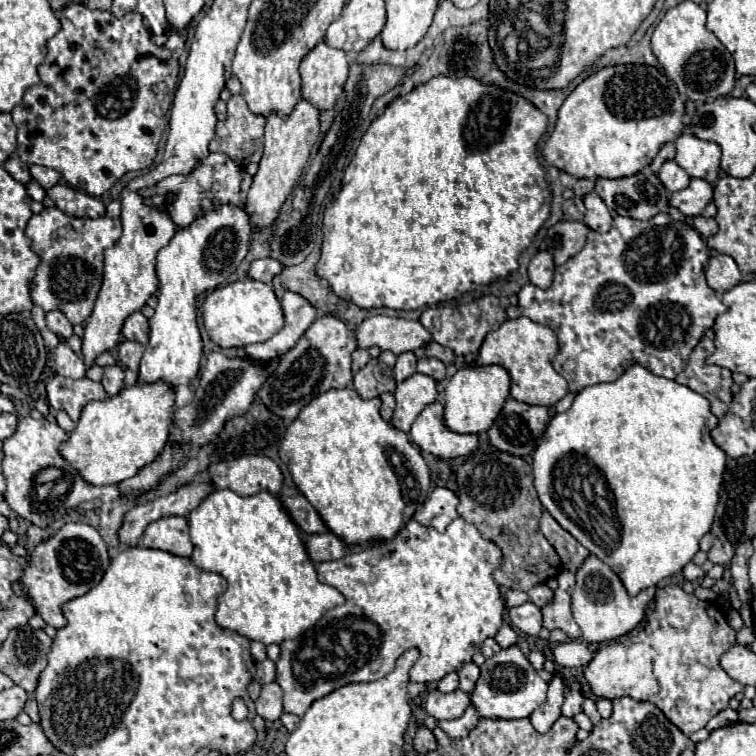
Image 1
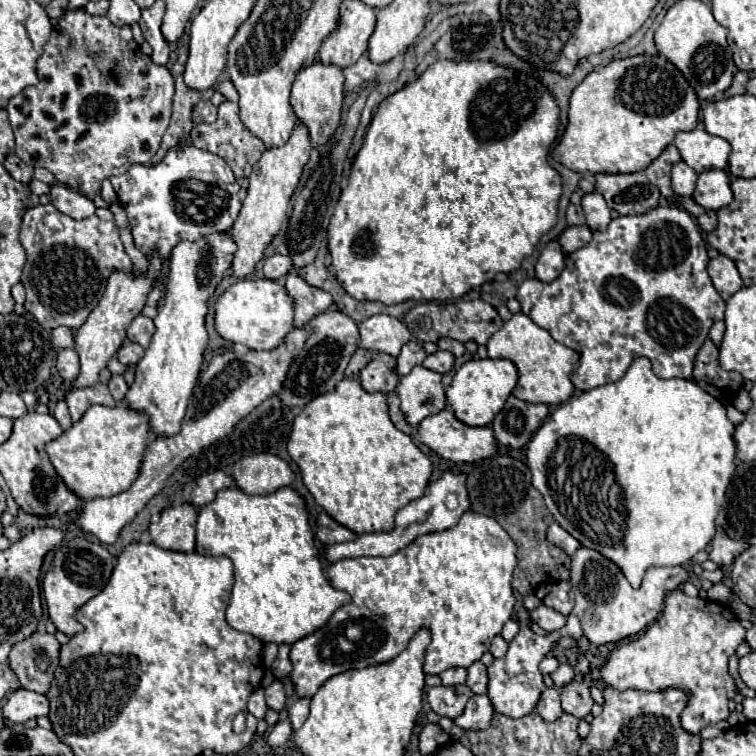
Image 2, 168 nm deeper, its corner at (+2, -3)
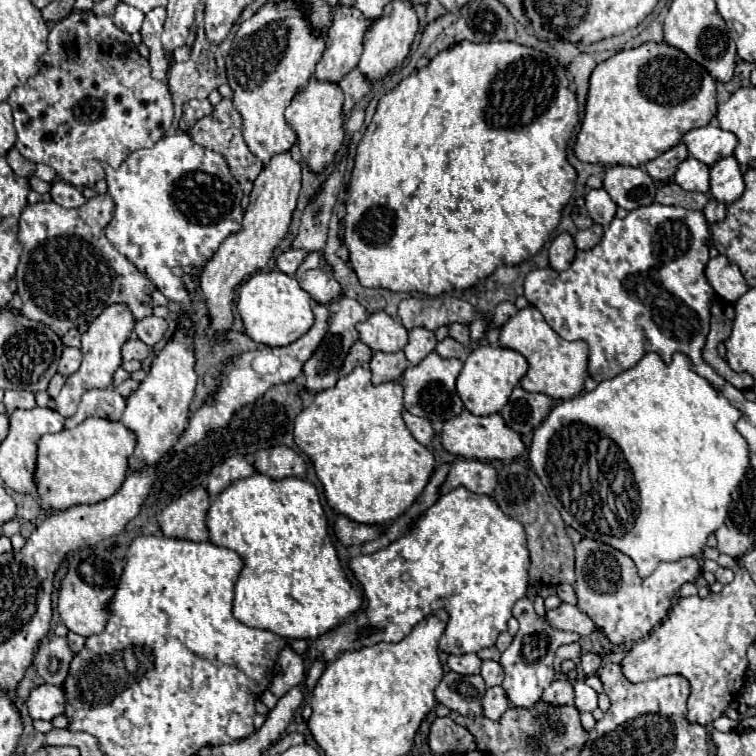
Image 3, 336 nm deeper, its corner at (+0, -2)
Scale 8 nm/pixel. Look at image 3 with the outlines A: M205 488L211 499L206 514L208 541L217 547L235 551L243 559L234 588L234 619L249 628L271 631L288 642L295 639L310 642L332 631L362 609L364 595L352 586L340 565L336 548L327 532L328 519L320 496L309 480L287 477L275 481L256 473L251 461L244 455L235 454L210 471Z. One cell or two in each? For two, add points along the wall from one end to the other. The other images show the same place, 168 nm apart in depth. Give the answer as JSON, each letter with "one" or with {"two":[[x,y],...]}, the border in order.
{"A":{"two":[[255,473],[234,480],[211,499]]}}

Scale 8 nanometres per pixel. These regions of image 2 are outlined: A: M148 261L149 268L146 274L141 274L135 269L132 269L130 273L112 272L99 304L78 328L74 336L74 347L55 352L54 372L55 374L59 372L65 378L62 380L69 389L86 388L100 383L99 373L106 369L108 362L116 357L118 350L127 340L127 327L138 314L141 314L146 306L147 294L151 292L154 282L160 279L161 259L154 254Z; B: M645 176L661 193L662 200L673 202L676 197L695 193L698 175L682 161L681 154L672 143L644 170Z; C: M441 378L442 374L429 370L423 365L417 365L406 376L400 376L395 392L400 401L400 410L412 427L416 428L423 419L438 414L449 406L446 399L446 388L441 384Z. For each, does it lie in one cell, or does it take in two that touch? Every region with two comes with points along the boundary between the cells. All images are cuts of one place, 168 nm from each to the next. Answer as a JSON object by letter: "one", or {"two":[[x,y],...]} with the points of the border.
{"A":{"two":[[74,347],[73,349],[79,358],[79,372],[67,384]]},"B":{"two":[[681,161],[670,171],[671,188],[676,196]]},"C":"one"}

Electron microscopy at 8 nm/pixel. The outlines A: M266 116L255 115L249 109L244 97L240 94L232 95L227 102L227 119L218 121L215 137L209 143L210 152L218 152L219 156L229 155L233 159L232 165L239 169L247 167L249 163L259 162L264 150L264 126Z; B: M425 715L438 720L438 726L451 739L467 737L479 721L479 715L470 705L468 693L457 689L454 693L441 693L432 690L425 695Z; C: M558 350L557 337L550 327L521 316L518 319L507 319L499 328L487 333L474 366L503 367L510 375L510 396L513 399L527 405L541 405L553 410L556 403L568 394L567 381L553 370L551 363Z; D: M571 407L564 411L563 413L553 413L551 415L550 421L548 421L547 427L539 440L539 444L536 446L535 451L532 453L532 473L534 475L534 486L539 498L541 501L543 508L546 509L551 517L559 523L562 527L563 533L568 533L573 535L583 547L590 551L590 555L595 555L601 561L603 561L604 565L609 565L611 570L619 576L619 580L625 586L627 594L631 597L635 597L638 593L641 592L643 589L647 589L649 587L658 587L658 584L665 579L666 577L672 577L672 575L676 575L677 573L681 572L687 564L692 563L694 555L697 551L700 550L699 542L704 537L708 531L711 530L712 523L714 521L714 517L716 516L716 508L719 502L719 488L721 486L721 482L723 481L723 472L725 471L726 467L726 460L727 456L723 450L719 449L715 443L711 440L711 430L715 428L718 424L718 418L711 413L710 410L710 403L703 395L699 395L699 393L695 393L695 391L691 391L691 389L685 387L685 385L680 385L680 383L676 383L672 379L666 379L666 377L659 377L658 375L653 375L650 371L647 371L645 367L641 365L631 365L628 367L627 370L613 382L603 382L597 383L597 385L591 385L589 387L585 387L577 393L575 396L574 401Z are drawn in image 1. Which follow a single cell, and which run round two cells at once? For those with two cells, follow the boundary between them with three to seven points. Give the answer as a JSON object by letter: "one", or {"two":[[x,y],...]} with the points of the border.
{"A":"one","B":{"two":[[469,703],[456,718],[438,720]]},"C":"one","D":"one"}

